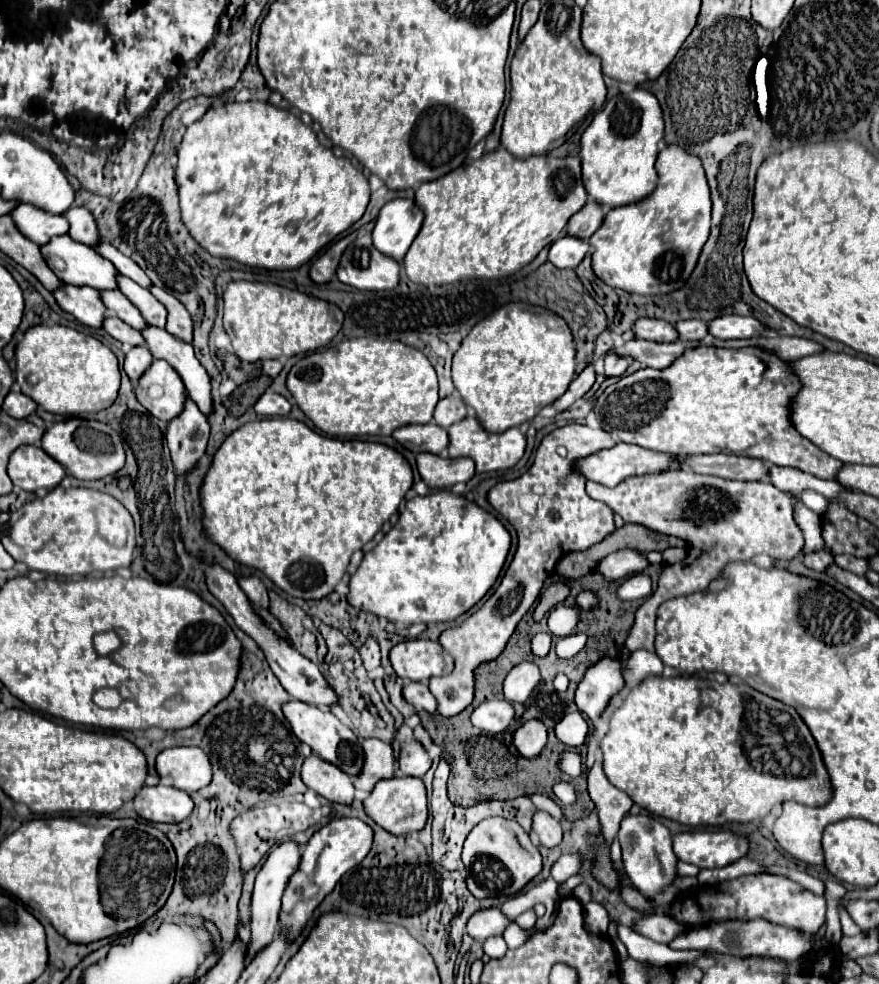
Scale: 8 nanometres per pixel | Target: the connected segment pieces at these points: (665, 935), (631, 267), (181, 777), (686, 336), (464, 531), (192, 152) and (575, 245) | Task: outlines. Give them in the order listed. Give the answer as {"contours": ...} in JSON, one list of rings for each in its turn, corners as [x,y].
{"contours":[[[[657,913],[637,919],[633,929],[659,943],[669,943],[675,935],[685,931],[685,927],[677,925],[677,921],[667,921],[667,915],[657,915]]],[[[667,145],[663,151],[659,151],[655,169],[659,173],[659,183],[655,191],[637,203],[611,209],[601,229],[597,229],[597,233],[593,233],[589,241],[593,247],[593,273],[605,285],[637,295],[665,295],[685,285],[711,229],[711,193],[701,159],[687,153],[679,145]]],[[[171,747],[163,749],[155,759],[159,777],[169,777],[173,787],[181,791],[197,791],[211,781],[209,757],[197,747]]],[[[679,321],[675,329],[681,341],[701,341],[707,335],[707,325],[701,321]]],[[[447,491],[429,493],[425,497],[413,497],[407,501],[405,511],[391,531],[363,555],[357,571],[351,575],[347,601],[351,607],[383,617],[391,623],[443,623],[453,621],[465,611],[469,611],[497,581],[503,563],[511,547],[511,537],[507,529],[491,513],[475,503],[465,501],[465,497]]],[[[233,101],[233,103],[219,105],[219,107],[211,107],[199,121],[195,121],[193,125],[189,125],[187,131],[185,131],[185,135],[183,135],[183,143],[181,143],[179,151],[177,151],[175,181],[177,181],[177,189],[179,189],[181,221],[189,229],[191,237],[203,249],[207,249],[215,257],[233,259],[233,261],[237,261],[241,265],[249,265],[249,267],[257,267],[257,269],[267,269],[267,271],[287,271],[287,269],[297,269],[301,265],[305,265],[329,241],[333,241],[339,233],[347,231],[355,221],[359,221],[361,215],[365,213],[367,203],[369,203],[369,183],[367,183],[365,175],[357,167],[353,167],[349,163],[349,159],[335,157],[333,151],[327,149],[327,147],[323,147],[317,141],[315,133],[299,117],[295,117],[291,111],[275,107],[275,105],[269,105],[269,103],[261,103],[261,101],[247,101],[247,103]]],[[[563,237],[553,241],[549,247],[549,261],[557,265],[557,269],[575,269],[575,265],[581,263],[585,253],[589,253],[591,247],[583,243],[577,237]]]]}

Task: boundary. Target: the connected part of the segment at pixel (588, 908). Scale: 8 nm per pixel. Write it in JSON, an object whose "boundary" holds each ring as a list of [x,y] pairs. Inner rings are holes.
{"boundary":[[[591,901],[583,906],[583,913],[584,925],[590,932],[601,936],[607,934],[610,917],[603,905]]]}

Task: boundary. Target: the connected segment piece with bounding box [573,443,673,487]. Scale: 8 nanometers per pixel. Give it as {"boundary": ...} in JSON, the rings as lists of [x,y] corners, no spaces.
{"boundary":[[[617,443],[611,449],[601,449],[593,455],[579,457],[573,467],[587,481],[595,481],[607,487],[619,485],[625,477],[657,473],[671,465],[671,457],[659,451],[643,449],[639,445]]]}

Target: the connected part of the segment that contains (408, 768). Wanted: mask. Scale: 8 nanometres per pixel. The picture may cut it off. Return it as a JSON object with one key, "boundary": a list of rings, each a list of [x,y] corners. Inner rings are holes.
{"boundary":[[[415,739],[411,743],[407,743],[405,747],[401,747],[397,761],[399,761],[403,775],[411,775],[411,777],[419,777],[419,779],[431,767],[431,759],[429,759],[425,747]]]}

